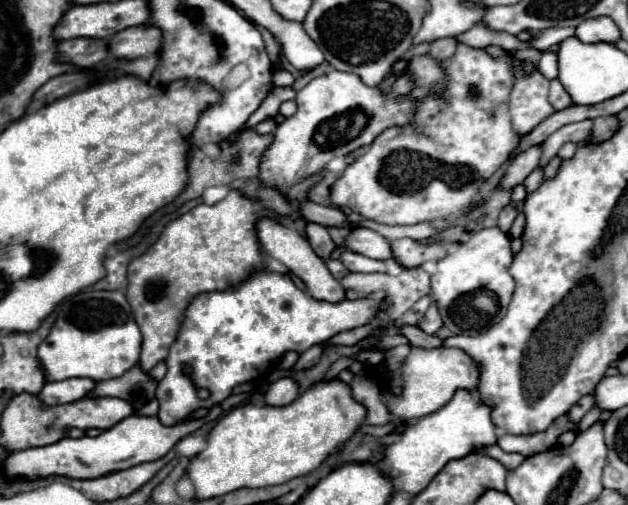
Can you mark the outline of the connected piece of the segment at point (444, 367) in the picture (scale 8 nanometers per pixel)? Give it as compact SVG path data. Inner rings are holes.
M412 347L410 355L406 357L402 365L402 379L404 379L404 391L400 397L392 397L388 403L388 409L396 415L400 421L408 419L420 419L422 415L430 415L438 411L438 407L444 407L454 397L454 391L468 389L474 391L478 387L480 379L480 367L478 363L462 349L456 347L440 347L440 349L422 349Z

